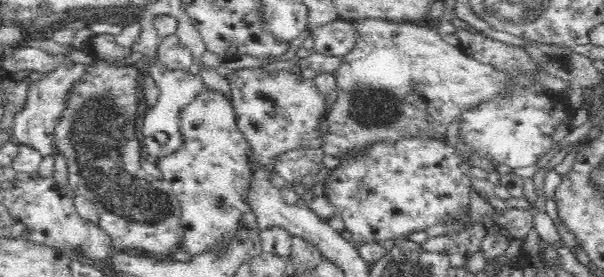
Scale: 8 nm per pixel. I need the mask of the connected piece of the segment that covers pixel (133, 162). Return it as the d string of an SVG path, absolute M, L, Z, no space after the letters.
M98 34L93 40L93 51L97 60L88 65L88 71L76 81L66 99L66 105L61 119L55 128L54 144L56 152L67 160L68 186L73 194L86 197L95 204L100 213L97 221L112 240L116 251L126 251L132 255L150 255L164 253L171 255L182 247L183 229L180 225L180 203L173 192L169 181L158 179L142 169L140 164L140 149L143 147L142 123L148 111L140 93L139 66L121 66L110 62L120 61L129 57L131 48L118 46L115 35Z

